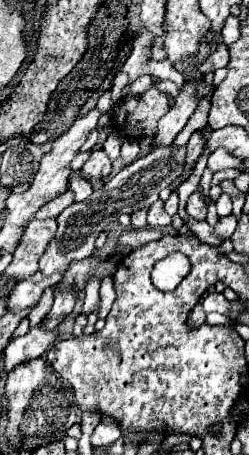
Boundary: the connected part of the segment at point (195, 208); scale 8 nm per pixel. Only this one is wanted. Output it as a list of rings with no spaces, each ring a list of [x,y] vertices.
[[[192,193],[188,197],[188,203],[186,203],[186,211],[190,217],[198,219],[198,221],[204,221],[206,219],[206,203],[204,199],[198,195],[198,193]]]

